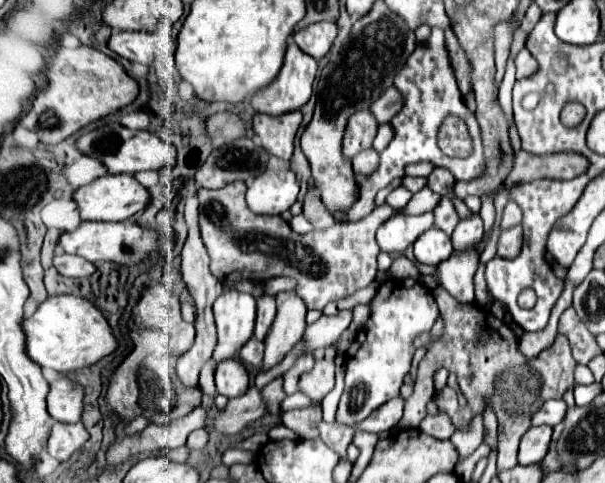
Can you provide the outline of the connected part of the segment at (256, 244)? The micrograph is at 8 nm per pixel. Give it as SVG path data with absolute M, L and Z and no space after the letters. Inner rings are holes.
M233 182L219 190L207 190L199 188L199 224L201 224L201 238L205 242L207 254L211 258L211 274L223 284L225 290L233 290L237 282L241 280L257 280L265 282L269 278L277 276L291 276L299 282L297 294L305 300L307 308L311 310L323 310L329 302L351 296L355 290L365 288L375 280L377 274L377 254L379 246L375 242L377 228L395 214L393 208L387 204L375 206L367 218L361 218L359 222L345 222L335 224L327 230L313 230L309 234L297 234L291 230L291 226L281 216L261 216L247 208L245 204L245 184Z

